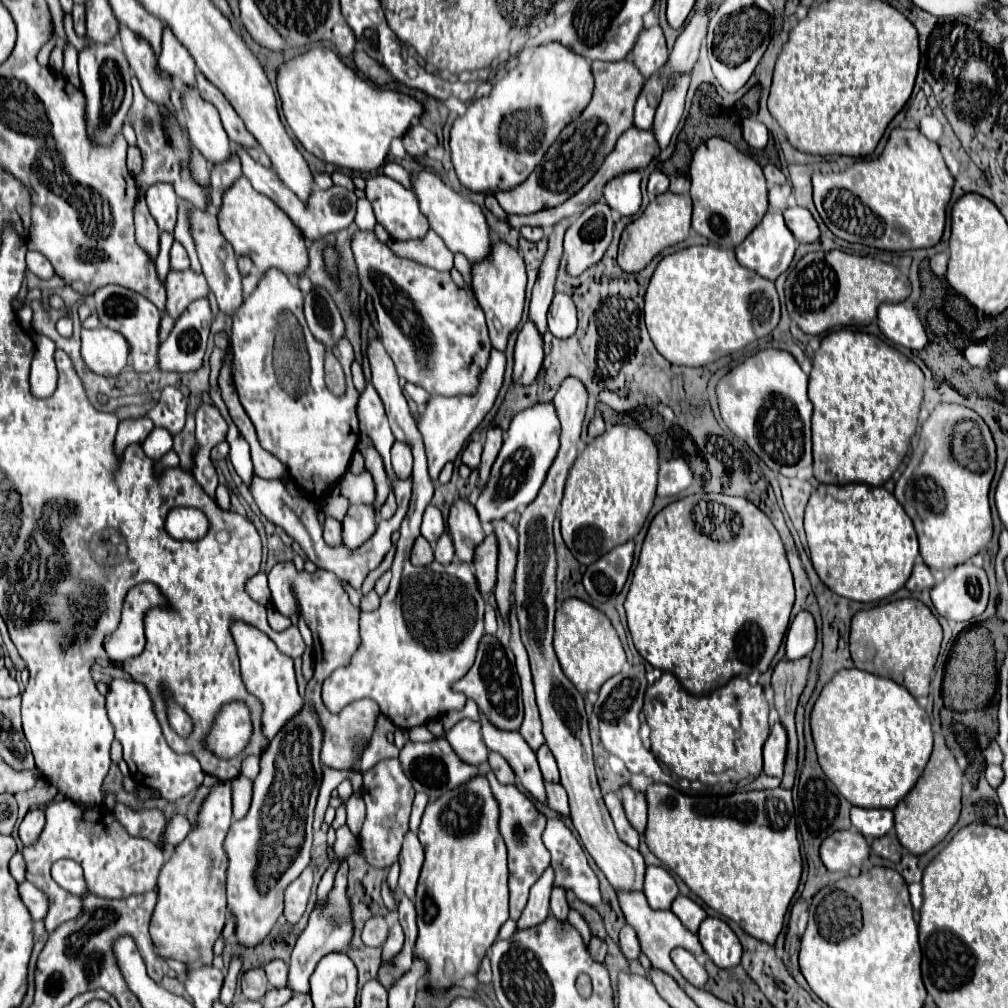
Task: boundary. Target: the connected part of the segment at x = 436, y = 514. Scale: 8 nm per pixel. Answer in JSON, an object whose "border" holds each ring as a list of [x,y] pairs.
{"border":[[[428,506],[424,512],[424,522],[422,522],[422,536],[430,542],[430,546],[436,546],[436,540],[440,534],[446,530],[442,512],[436,506]]]}

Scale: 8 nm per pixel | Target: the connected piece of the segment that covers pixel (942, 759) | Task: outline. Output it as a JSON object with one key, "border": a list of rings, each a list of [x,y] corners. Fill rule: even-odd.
{"border":[[[934,736],[934,752],[926,764],[920,780],[914,788],[900,800],[894,808],[894,830],[900,844],[910,854],[924,854],[946,838],[950,828],[960,816],[960,788],[962,788],[962,770],[958,768],[954,754],[946,748],[942,736]]]}

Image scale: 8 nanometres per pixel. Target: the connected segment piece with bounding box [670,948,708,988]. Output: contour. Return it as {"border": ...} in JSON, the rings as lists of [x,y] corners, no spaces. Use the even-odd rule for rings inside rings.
{"border":[[[674,948],[672,954],[670,954],[670,958],[672,958],[672,962],[676,964],[676,968],[682,972],[682,976],[684,976],[690,984],[694,984],[694,986],[698,986],[698,988],[702,988],[702,986],[706,984],[708,974],[706,974],[704,966],[698,964],[698,960],[696,960],[688,950],[684,950],[684,948]]]}

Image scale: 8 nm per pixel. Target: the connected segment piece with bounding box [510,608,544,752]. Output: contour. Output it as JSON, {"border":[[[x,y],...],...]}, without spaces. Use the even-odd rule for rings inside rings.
{"border":[[[514,608],[510,612],[510,646],[512,646],[514,656],[516,656],[516,668],[518,668],[518,676],[520,676],[520,682],[522,682],[522,694],[524,694],[526,716],[524,716],[522,726],[520,726],[520,734],[524,736],[528,746],[536,752],[544,744],[544,734],[540,730],[540,714],[535,698],[531,668],[528,664],[528,654],[524,650],[524,644],[520,642]]]}

